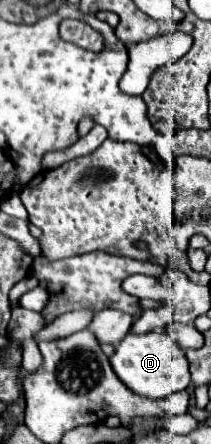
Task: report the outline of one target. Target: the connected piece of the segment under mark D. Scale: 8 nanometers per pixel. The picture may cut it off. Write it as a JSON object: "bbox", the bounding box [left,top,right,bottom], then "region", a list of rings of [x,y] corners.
{"bbox":[109,331,191,399],"region":[[[151,331],[145,335],[127,333],[125,339],[117,345],[115,355],[109,361],[117,377],[131,391],[135,391],[137,395],[149,397],[149,399],[163,399],[175,391],[187,389],[191,383],[185,351],[175,345],[169,333],[159,333],[159,331]]]}

